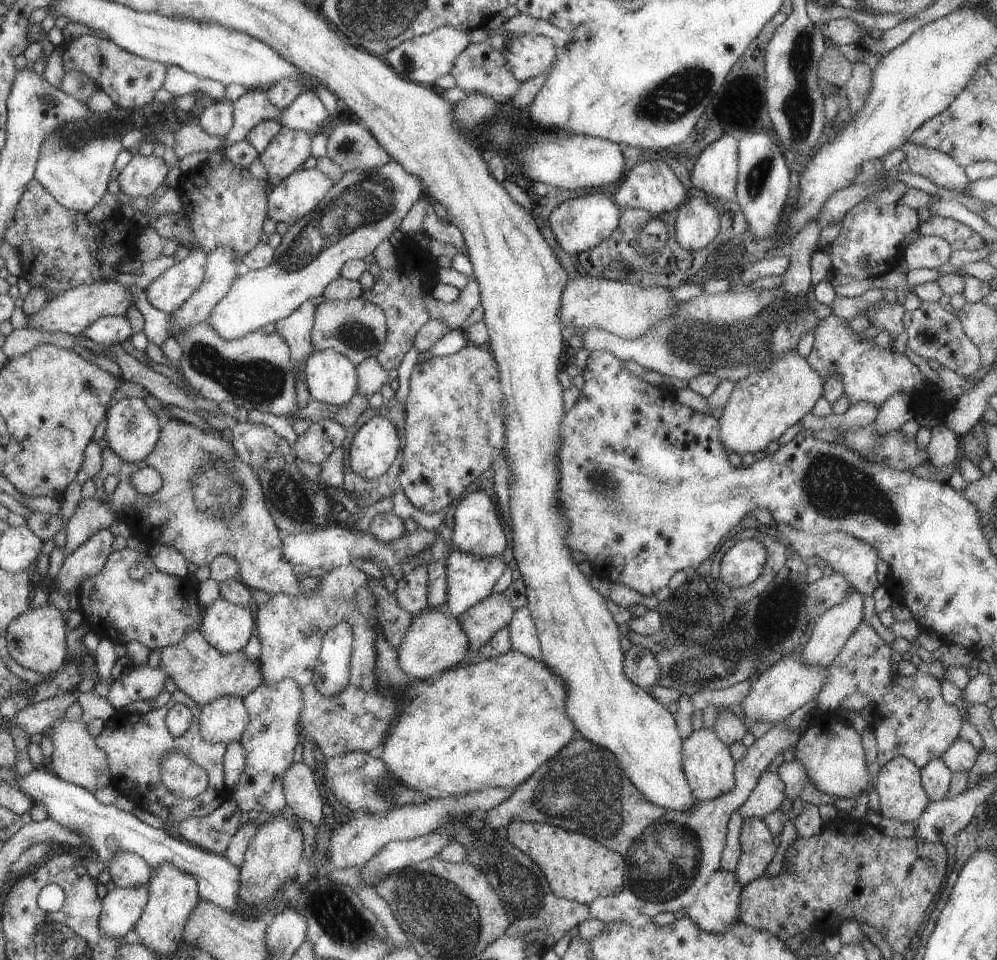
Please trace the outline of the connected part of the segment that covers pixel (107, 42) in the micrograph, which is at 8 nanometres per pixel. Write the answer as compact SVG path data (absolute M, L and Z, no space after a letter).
M84 35L65 41L63 60L67 72L80 70L94 78L100 89L104 89L116 101L118 106L126 109L143 109L153 102L154 95L164 84L167 67L158 61L142 58L118 46L112 39L102 39L94 35Z

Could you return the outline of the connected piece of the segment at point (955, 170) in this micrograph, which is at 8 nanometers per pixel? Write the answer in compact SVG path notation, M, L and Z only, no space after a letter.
M909 140L900 146L900 149L906 154L905 160L908 162L909 172L925 176L938 188L946 188L970 198L968 184L971 180L964 167L960 166L954 158L940 150L916 146Z

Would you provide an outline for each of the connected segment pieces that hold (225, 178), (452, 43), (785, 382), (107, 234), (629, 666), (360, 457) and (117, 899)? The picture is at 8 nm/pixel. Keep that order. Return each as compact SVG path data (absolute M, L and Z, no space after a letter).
M225 155L218 166L208 166L205 162L183 172L177 188L183 206L182 216L188 220L194 234L189 248L202 248L208 255L210 250L228 246L245 269L262 269L272 264L275 248L260 241L269 212L268 185L268 180L256 178L248 167L232 163Z
M442 26L429 33L414 36L400 45L394 47L384 59L401 76L406 76L410 81L434 86L436 80L450 73L456 64L457 58L469 48L470 33L468 30L458 30L456 26Z
M795 350L776 360L770 368L748 374L734 383L731 397L724 406L721 422L721 442L726 450L738 454L755 454L782 436L802 416L811 412L823 395L822 378L809 362Z
M34 179L18 208L16 222L8 241L20 251L24 274L33 288L46 288L50 300L56 300L74 287L94 284L122 274L123 258L136 254L136 235L140 227L119 213L100 222L88 212L70 210L40 182Z
M633 644L626 651L625 673L638 686L654 686L660 676L660 668L655 654L646 647Z
M374 415L354 435L350 466L362 478L372 480L381 477L393 465L402 443L402 430L390 419Z
M117 886L104 899L102 930L110 938L129 937L149 902L149 886Z

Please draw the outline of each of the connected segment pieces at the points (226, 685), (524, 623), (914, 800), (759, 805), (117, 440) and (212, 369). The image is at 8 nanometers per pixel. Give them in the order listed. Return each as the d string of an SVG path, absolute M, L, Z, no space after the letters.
M201 629L190 630L184 640L170 643L168 646L161 647L160 650L161 669L174 680L178 689L190 696L201 707L204 704L209 705L216 698L222 698L226 694L244 698L264 682L259 662L250 659L244 654L244 650L222 654L217 647L210 646L210 643L206 642Z
M522 607L509 624L509 635L512 649L541 660L542 651L538 632L530 609Z
M897 756L892 760L888 760L882 766L875 778L875 789L879 794L881 816L886 816L890 820L898 820L898 822L917 822L922 813L924 813L930 804L926 789L922 788L920 782L920 768L916 768L917 763L906 756Z
M766 770L761 774L757 788L750 793L748 800L736 812L742 818L760 818L764 820L770 812L781 808L785 798L785 783L776 770Z
M129 397L116 402L109 410L106 436L108 444L126 462L140 462L149 456L161 436L158 416L150 410L150 406L140 398Z
M207 320L178 332L175 339L183 350L178 362L180 372L197 395L217 404L234 404L247 412L258 409L258 412L291 417L298 409L291 347L277 330L258 329L242 338L229 340L222 338Z

